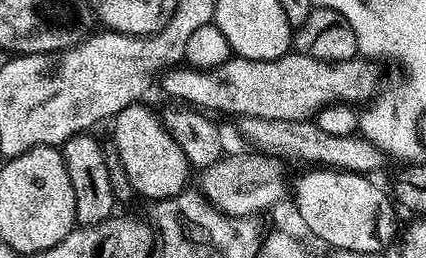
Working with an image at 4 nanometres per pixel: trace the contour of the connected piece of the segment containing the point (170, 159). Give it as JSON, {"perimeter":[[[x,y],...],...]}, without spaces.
{"perimeter":[[[137,102],[121,109],[121,113],[113,120],[113,140],[136,196],[144,195],[150,201],[168,199],[188,186],[189,164],[185,153],[181,153],[181,145],[177,145],[177,141],[173,141],[173,137],[169,137],[163,127],[162,118],[143,106],[142,102]]]}

